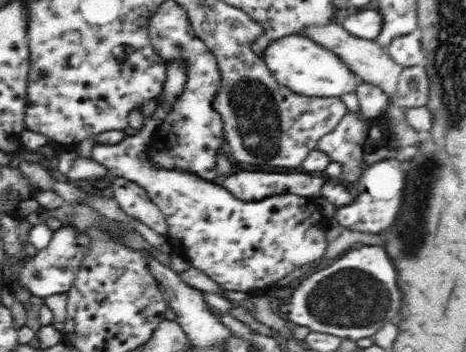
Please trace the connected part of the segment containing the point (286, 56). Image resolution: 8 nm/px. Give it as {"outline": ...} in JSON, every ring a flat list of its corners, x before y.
{"outline":[[301,34,273,40,265,48,262,60,281,86,299,95,340,98,345,93,356,93,357,83,362,80,333,51]]}

